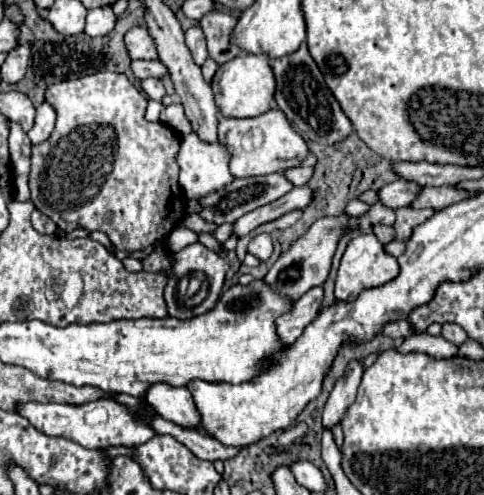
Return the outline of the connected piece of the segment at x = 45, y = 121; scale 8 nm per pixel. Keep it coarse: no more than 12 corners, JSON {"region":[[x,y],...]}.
{"region":[[50,103],[36,109],[28,131],[34,145],[46,141],[54,129],[56,111]]}

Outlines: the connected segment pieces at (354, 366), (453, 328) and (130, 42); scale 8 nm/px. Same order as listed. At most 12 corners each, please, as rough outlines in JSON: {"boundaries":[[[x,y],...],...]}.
{"boundaries":[[[350,361],[326,401],[324,427],[334,427],[354,403],[362,361]],[[446,323],[442,337],[460,347],[468,339],[466,331],[458,325]],[[144,27],[124,35],[130,59],[156,59],[156,47]]]}

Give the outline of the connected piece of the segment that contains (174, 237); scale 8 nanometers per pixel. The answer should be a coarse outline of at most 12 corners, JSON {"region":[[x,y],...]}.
{"region":[[176,226],[168,235],[170,250],[176,253],[198,242],[198,234]]}

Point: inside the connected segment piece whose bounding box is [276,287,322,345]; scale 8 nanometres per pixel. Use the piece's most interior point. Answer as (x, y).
(290, 326)

